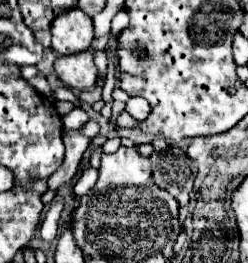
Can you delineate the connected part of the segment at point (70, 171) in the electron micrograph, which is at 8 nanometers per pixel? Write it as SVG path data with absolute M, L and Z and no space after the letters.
M64 130L62 140L65 146L64 160L60 170L56 170L52 174L52 178L48 178L48 188L50 190L62 188L74 178L82 160L82 154L86 152L86 148L90 144L90 138L84 136L78 130Z

